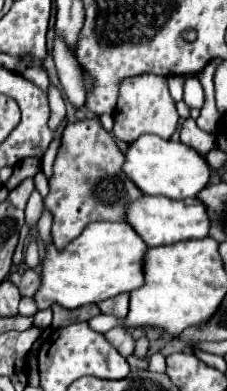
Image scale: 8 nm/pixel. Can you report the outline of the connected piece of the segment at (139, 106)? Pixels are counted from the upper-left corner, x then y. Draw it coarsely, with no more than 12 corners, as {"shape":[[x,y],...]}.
{"shape":[[166,77],[122,81],[114,135],[170,139],[178,113]]}

